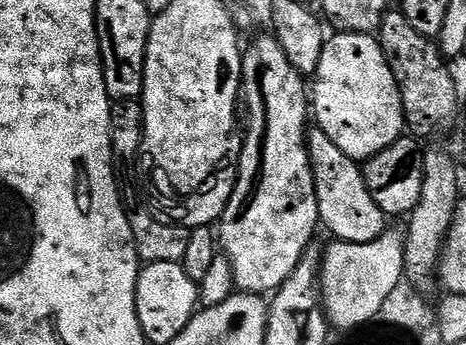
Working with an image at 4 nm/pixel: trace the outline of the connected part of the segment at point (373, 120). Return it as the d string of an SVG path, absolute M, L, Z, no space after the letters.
M339 31L334 35L331 35L329 39L327 39L324 50L320 54L320 66L312 77L312 116L313 119L314 116L318 119L315 120L317 127L322 128L324 130L324 134L328 134L328 138L332 138L332 142L336 142L336 146L340 146L340 150L344 150L344 154L348 154L348 158L352 158L353 160L357 160L359 162L365 162L369 160L370 157L380 154L380 150L384 150L388 146L392 146L392 142L396 142L404 134L404 129L407 127L407 123L406 114L402 110L402 95L398 89L396 78L388 66L384 50L373 35L364 32L343 31Z

